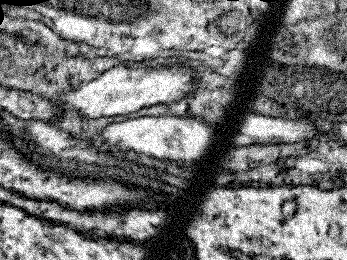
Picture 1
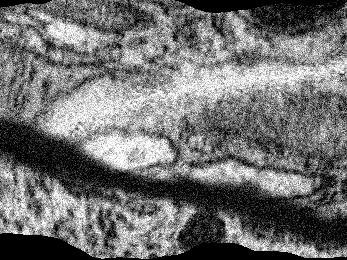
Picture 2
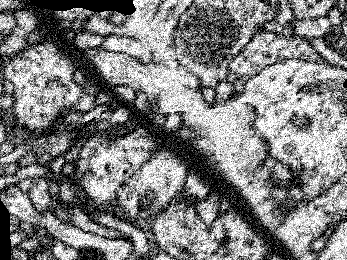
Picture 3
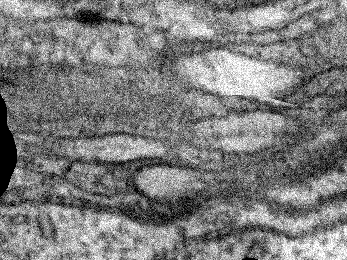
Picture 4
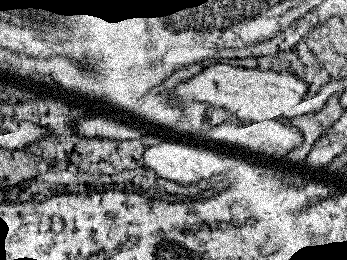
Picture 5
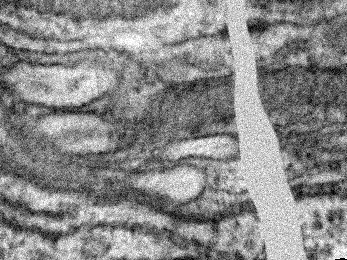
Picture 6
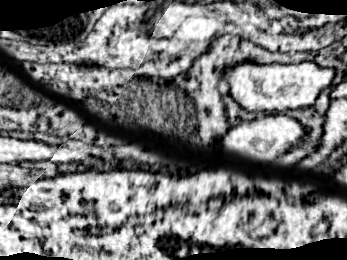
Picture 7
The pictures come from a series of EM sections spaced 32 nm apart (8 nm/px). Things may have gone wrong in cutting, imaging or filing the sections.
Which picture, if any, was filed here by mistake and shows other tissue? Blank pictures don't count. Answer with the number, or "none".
3

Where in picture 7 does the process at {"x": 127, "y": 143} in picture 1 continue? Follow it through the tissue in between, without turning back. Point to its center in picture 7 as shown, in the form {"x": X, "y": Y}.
{"x": 252, "y": 143}

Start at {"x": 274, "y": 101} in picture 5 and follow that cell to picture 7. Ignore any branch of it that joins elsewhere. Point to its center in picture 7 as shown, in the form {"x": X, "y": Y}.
{"x": 297, "y": 85}

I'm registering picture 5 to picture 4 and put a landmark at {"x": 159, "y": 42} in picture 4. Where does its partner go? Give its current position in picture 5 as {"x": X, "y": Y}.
{"x": 145, "y": 79}

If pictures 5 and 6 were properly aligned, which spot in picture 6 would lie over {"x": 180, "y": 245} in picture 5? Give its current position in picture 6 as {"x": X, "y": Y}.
{"x": 190, "y": 258}

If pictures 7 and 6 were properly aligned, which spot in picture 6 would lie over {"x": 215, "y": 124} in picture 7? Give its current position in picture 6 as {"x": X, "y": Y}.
{"x": 115, "y": 116}

